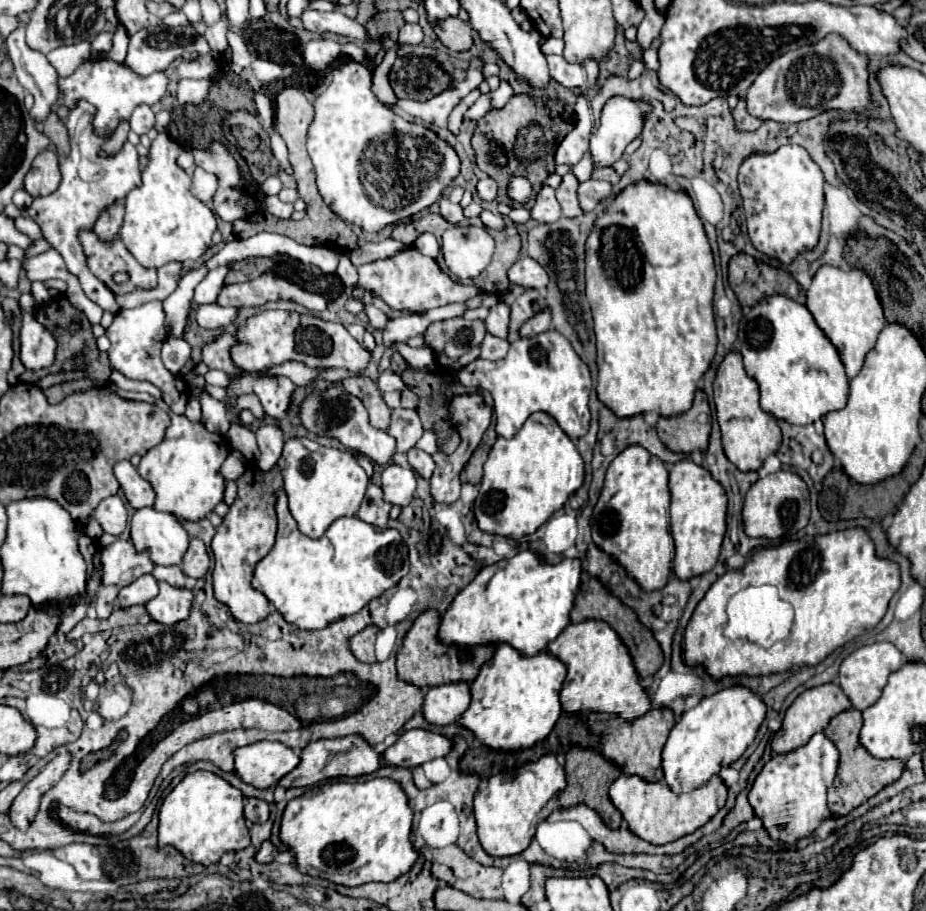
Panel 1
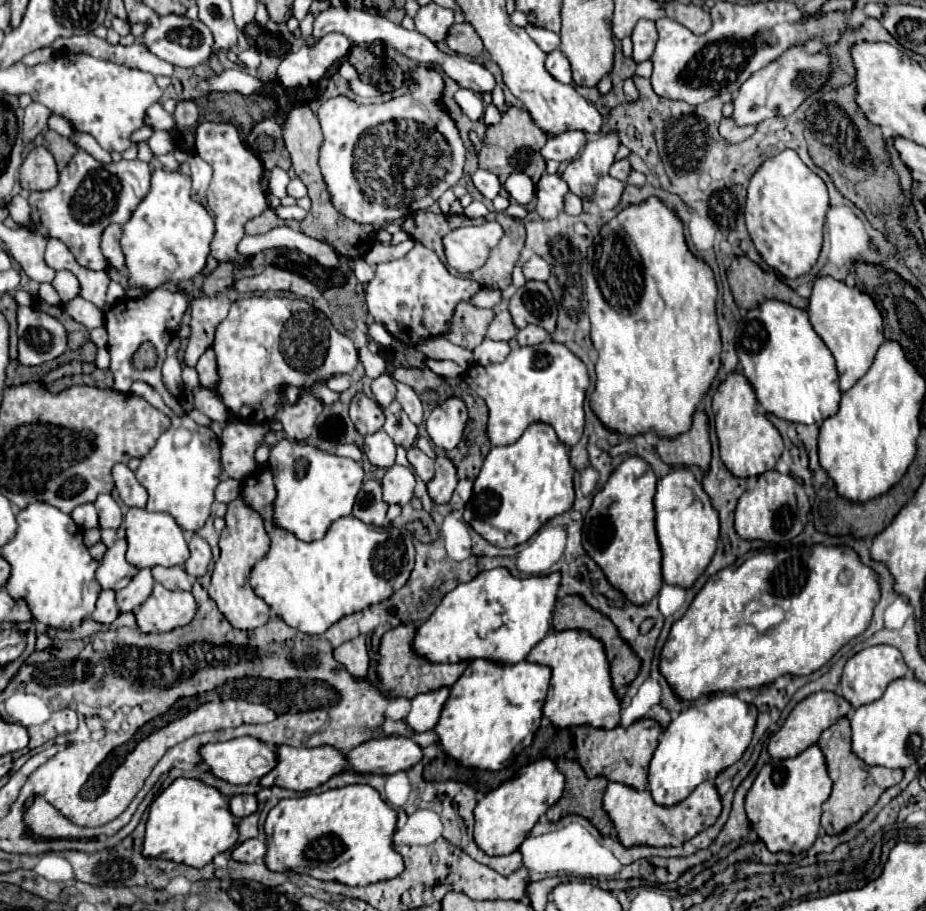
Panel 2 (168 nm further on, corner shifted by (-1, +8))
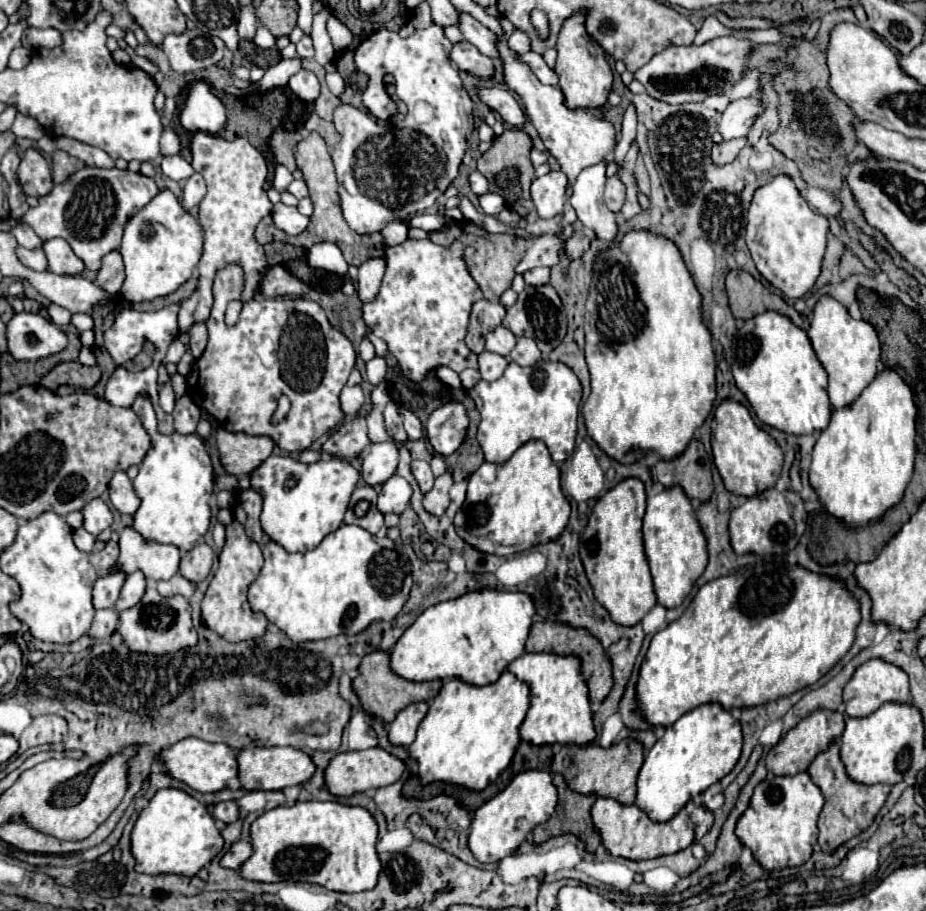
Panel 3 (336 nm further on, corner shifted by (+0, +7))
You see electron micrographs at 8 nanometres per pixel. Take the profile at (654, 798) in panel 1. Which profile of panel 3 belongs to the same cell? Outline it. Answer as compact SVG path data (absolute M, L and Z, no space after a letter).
M599 798L595 800L591 808L591 820L595 830L601 834L601 844L611 856L621 856L627 860L649 860L649 858L659 858L667 854L675 854L679 850L685 850L687 846L693 844L695 838L695 826L689 820L687 810L681 810L673 820L669 822L651 822L647 814L643 814L635 804L623 806L615 800Z

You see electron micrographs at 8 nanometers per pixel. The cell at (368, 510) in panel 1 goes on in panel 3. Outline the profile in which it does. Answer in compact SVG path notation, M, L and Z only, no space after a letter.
M361 486L353 492L349 510L345 512L345 524L361 526L363 530L377 534L383 528L383 514L377 510L377 492L371 486Z

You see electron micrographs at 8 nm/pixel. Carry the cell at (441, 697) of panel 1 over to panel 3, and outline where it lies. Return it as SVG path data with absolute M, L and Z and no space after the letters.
M415 702L401 710L397 718L389 724L389 742L393 746L409 746L415 740L415 732L419 722L427 714L427 702Z

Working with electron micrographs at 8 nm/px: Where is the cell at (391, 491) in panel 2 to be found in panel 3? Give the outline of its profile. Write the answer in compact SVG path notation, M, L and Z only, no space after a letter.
M393 476L389 478L383 486L381 486L381 492L379 492L379 500L377 500L377 508L383 512L383 514L401 514L407 504L409 504L409 498L411 498L411 486L405 478L401 476Z

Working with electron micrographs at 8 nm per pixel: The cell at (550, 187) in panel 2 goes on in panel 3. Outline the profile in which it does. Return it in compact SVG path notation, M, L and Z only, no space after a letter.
M561 170L549 172L533 180L531 198L541 218L553 218L563 210L565 188L567 188L567 176Z

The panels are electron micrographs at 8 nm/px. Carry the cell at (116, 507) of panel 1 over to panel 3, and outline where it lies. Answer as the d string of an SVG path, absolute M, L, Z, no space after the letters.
M95 498L95 500L87 502L87 506L81 512L83 512L83 526L93 536L101 534L113 522L113 514L101 498Z

